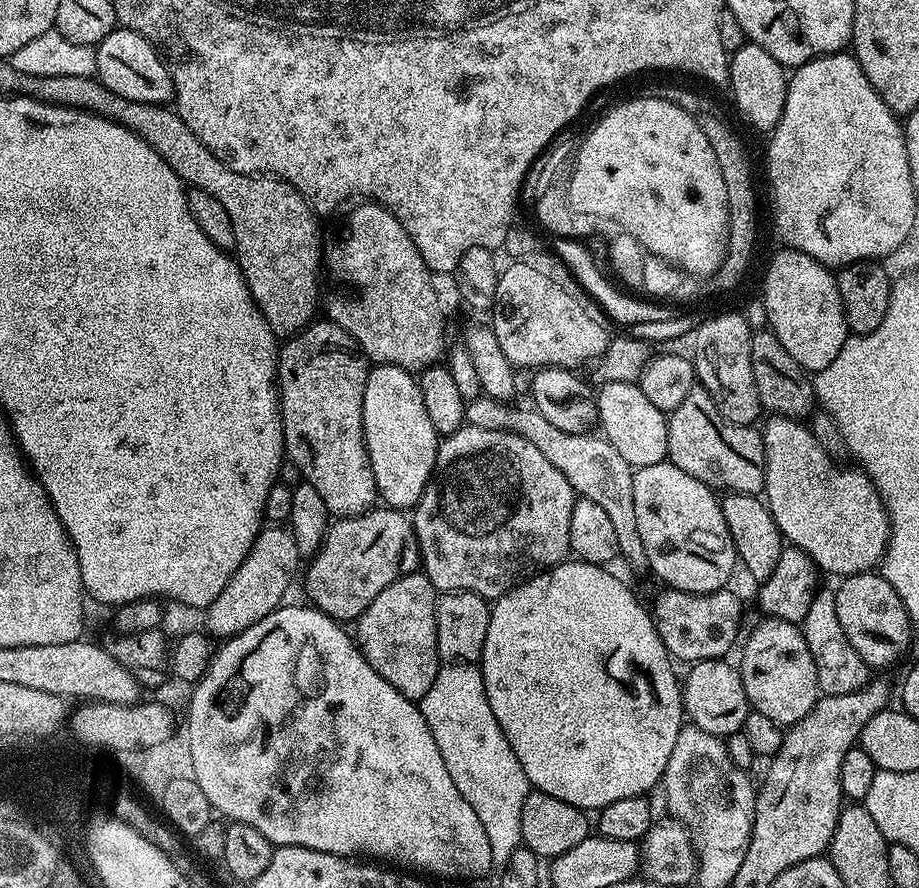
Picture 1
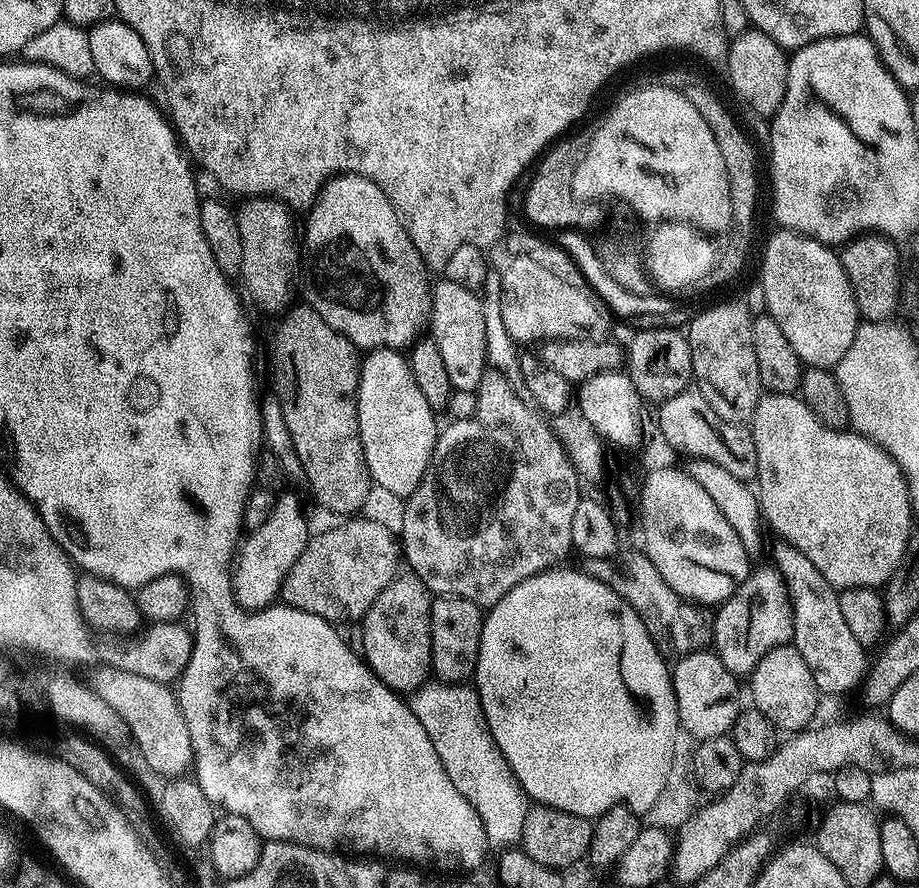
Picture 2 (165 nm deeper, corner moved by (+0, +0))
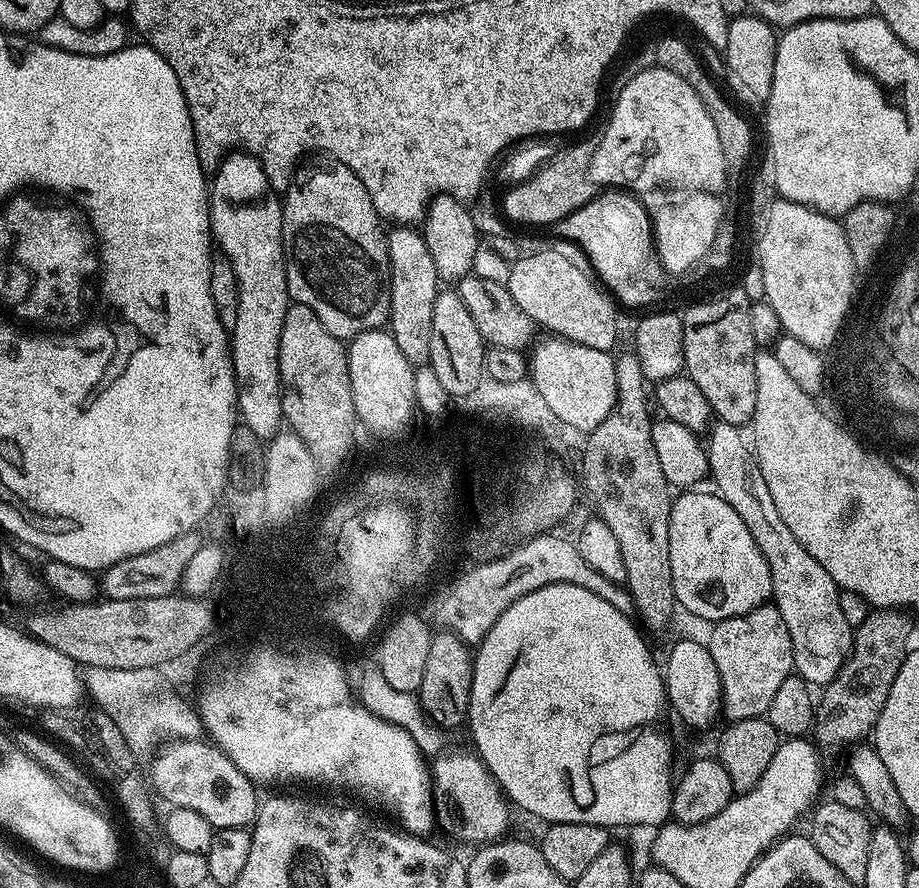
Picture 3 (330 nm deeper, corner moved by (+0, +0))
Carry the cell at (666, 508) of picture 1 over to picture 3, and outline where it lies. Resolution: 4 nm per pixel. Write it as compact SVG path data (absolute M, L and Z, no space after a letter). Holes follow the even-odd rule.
M684 490L672 501L670 510L670 574L674 578L674 594L677 605L685 608L692 616L701 616L707 622L725 620L746 614L759 604L765 603L772 595L770 566L762 558L762 550L750 538L742 518L734 509L717 496L715 491Z

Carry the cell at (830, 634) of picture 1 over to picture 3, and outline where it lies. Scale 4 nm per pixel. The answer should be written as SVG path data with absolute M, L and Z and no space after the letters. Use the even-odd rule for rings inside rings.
M716 422L711 425L710 435L706 440L708 450L708 475L714 485L714 491L734 509L734 514L742 518L746 530L750 530L750 538L762 550L762 558L770 566L770 578L772 579L772 595L777 610L782 614L782 622L786 622L786 630L790 630L790 642L792 643L792 662L800 679L807 680L809 685L823 686L830 683L838 674L838 670L844 668L848 655L852 652L852 638L854 630L850 622L842 615L840 605L841 589L836 587L834 578L826 574L826 570L810 554L806 554L806 546L790 534L786 522L782 522L782 514L774 506L774 497L770 495L770 489L766 486L766 478L762 478L762 470L756 461L756 453L752 451L749 441L739 427L734 424Z

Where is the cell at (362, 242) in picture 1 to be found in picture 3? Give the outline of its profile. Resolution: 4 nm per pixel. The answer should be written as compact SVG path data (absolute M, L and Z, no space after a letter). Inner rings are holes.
M333 163L331 167L312 169L301 167L297 171L292 183L288 185L283 193L282 242L284 243L284 269L286 270L289 297L297 304L310 306L310 310L314 310L314 314L318 314L318 322L322 322L322 326L326 326L326 330L330 330L330 334L334 334L342 341L351 342L358 334L375 332L383 329L388 323L390 294L392 293L390 254L388 253L388 237L385 225L382 223L379 214L376 213L374 202L366 190L366 186L362 186L358 174L354 174L354 170L350 170L344 164Z

